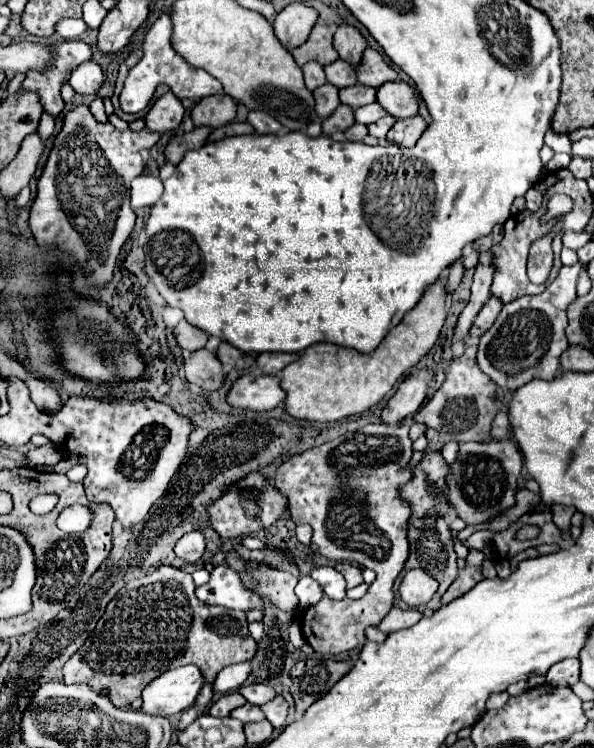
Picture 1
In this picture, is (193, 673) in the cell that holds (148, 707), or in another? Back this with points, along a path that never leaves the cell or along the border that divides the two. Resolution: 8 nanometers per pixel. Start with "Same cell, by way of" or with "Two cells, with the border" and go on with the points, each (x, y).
Same cell, by way of (171, 689)

